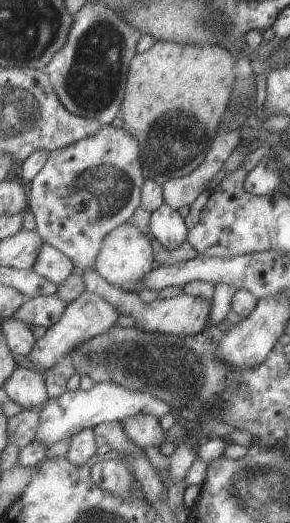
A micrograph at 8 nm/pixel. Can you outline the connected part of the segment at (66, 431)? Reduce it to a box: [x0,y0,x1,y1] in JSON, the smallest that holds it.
[37,383,175,446]

